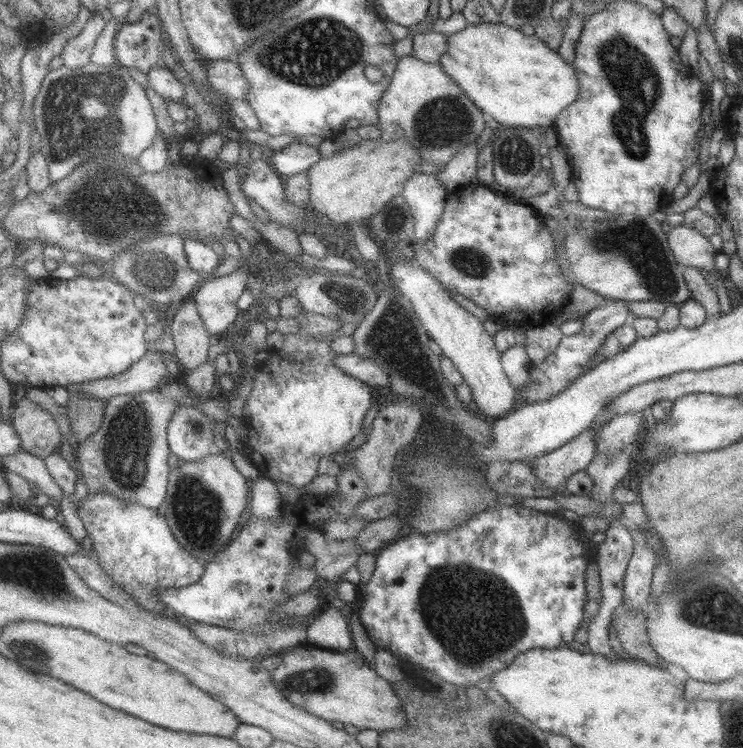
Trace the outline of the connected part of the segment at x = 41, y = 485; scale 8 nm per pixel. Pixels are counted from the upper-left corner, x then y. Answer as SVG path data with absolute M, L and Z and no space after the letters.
M21 449L15 454L2 457L5 471L13 471L24 476L37 486L40 492L45 492L53 500L60 501L65 497L64 490L55 482L46 465L46 459L39 458L29 451Z

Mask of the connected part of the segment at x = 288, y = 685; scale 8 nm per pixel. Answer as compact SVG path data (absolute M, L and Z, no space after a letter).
M306 643L284 651L282 656L282 664L272 671L273 680L295 706L329 722L336 720L377 732L390 732L408 723L392 683L381 678L356 650L331 651Z

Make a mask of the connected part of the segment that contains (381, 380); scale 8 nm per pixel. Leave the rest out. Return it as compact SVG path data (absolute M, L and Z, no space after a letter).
M352 352L348 354L339 353L334 360L336 360L334 363L349 376L354 376L371 386L389 386L390 380L387 372L381 368L380 364L370 358L361 358Z

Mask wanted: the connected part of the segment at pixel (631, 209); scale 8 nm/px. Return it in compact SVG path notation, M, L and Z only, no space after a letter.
M610 1L603 9L591 14L583 21L572 63L577 83L579 83L577 97L567 108L559 112L553 124L559 144L565 149L570 164L571 176L575 182L575 189L577 189L577 202L583 206L604 210L613 215L652 215L661 210L660 205L663 199L669 200L675 186L679 186L683 170L687 170L691 164L698 162L699 141L695 135L703 127L700 114L707 96L701 90L700 80L691 74L691 68L679 60L678 50L669 43L669 38L670 35L665 32L659 15L649 11L645 5L635 3L635 1L613 1L613 3Z

